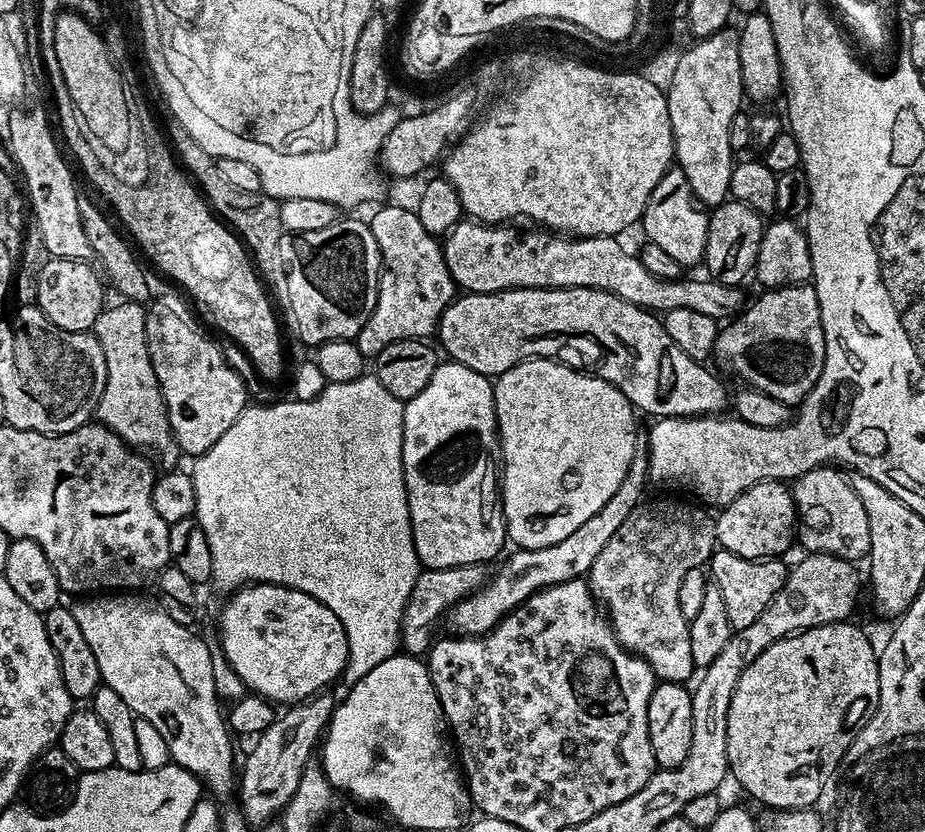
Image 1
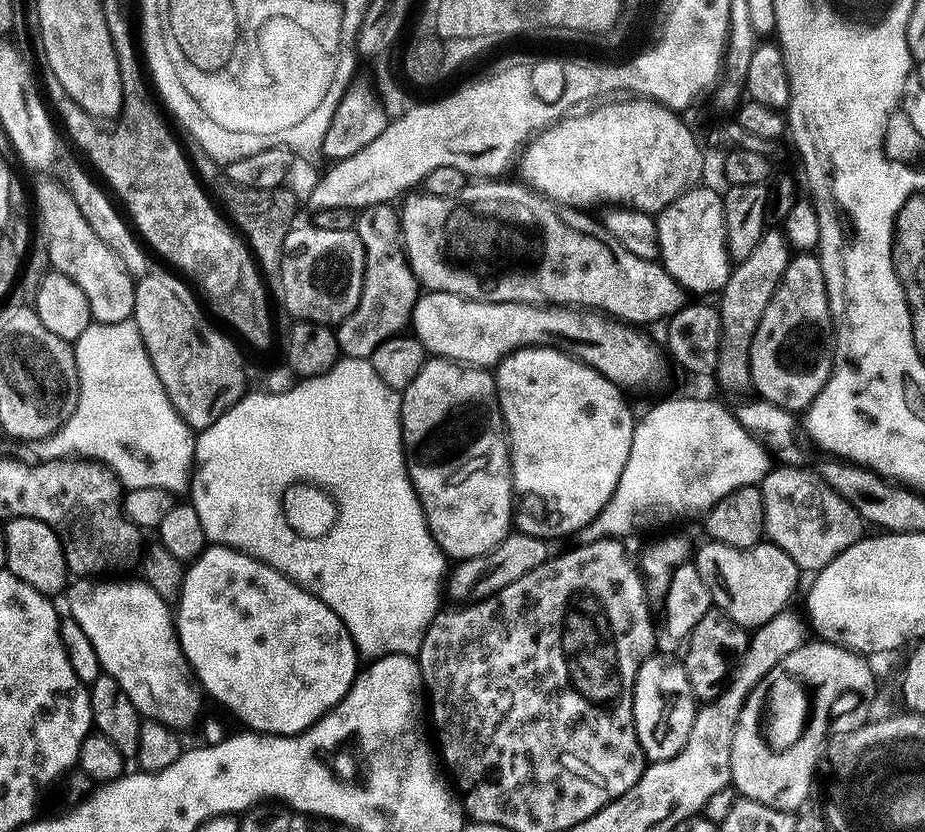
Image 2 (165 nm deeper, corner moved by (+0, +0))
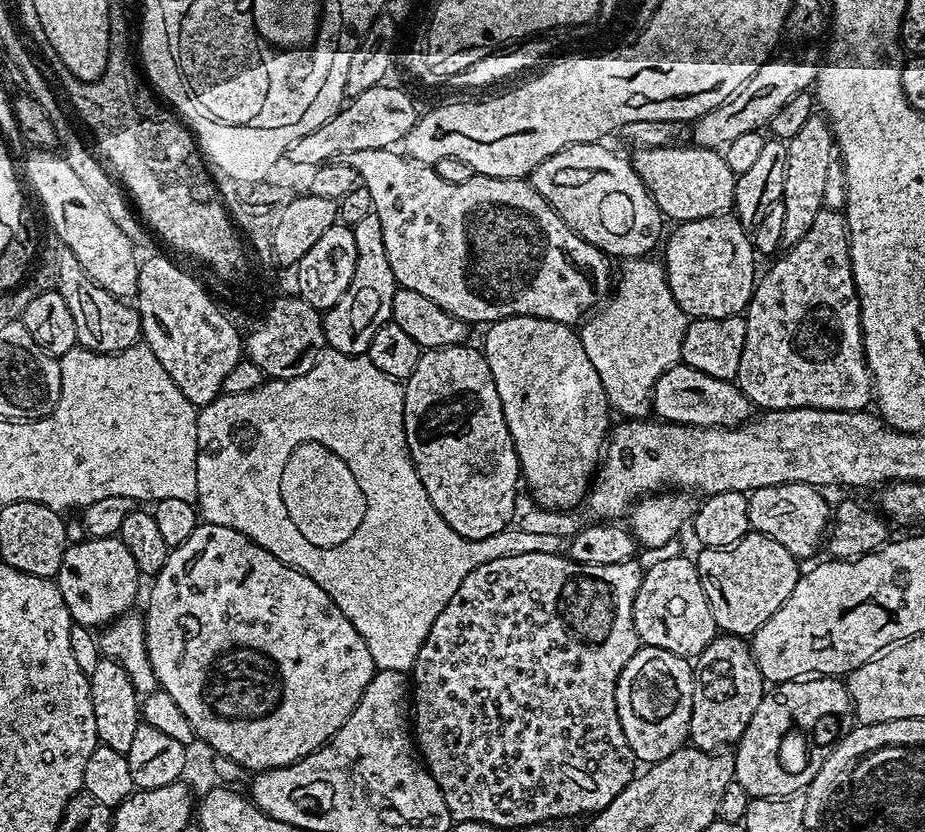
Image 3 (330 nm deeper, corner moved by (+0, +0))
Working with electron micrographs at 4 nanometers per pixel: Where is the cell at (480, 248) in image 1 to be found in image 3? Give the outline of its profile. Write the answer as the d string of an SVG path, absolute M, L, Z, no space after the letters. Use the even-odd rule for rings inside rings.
M379 148L378 150L358 150L347 156L350 166L358 170L363 187L370 190L373 213L382 222L382 238L386 242L386 258L390 258L390 270L394 270L394 278L399 287L414 290L414 294L422 294L422 298L430 298L442 310L452 316L467 322L469 325L491 325L497 320L505 320L508 316L537 316L543 320L553 320L559 324L576 326L581 323L593 310L599 309L609 299L614 288L614 268L611 268L609 257L598 250L590 242L586 242L552 207L538 194L527 179L503 180L493 176L473 175L472 179L455 184L446 182L436 173L435 167L419 164L392 148Z

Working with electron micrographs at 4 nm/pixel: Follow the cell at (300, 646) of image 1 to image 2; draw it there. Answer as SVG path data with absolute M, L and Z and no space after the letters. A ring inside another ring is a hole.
M205 547L204 551L185 567L180 595L174 604L174 625L180 651L187 661L195 683L207 695L209 692L226 711L233 712L244 723L245 729L254 732L270 736L297 736L298 733L305 732L311 724L321 720L348 693L350 686L356 681L358 671L356 644L350 638L342 618L338 618L338 614L334 614L334 610L330 610L330 606L326 606L326 602L322 602L317 596L312 596L305 588L298 586L278 570L274 570L268 564L263 564L260 560L255 560L252 556L248 556L236 548Z

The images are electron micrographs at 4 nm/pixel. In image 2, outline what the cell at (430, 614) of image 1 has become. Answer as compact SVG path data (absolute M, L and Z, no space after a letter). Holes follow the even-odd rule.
M519 530L513 531L496 547L493 552L484 556L476 556L472 560L462 560L455 565L446 582L446 592L453 596L453 601L465 601L472 591L477 597L483 598L493 592L502 590L510 582L518 582L522 574L530 574L530 570L538 570L546 561L553 559L553 541L543 536L531 536Z

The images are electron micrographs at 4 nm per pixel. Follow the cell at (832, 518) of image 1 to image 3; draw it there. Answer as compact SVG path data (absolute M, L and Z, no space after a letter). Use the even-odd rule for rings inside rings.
M774 484L752 489L748 496L748 513L752 528L761 532L763 536L774 538L774 542L782 542L782 546L790 550L790 554L797 562L805 562L804 560L810 559L819 548L821 551L830 528L830 508L828 512L828 504L820 492L823 491L819 487L810 484Z

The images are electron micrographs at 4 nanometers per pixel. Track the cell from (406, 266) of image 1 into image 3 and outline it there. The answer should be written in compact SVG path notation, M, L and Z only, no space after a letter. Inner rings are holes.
M375 214L362 218L353 228L356 247L354 278L334 307L323 313L324 343L333 352L347 356L362 356L367 353L370 338L392 318L394 294L397 290L394 270L390 270L390 258L386 258L386 242L382 238L382 222Z

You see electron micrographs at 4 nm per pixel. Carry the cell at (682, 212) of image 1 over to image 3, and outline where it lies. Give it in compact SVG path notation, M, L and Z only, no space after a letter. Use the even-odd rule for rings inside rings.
M721 214L710 218L685 220L677 223L676 228L667 237L663 245L664 256L662 263L664 273L668 276L668 285L674 294L674 302L689 318L701 320L702 318L726 318L743 313L748 303L752 301L752 290L758 280L756 272L757 253L752 247L752 238L749 229L742 227L739 220L732 214Z

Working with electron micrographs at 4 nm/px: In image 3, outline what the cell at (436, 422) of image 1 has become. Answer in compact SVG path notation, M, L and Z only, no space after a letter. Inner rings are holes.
M467 343L446 346L445 348L430 348L421 351L418 358L418 366L414 366L414 374L403 385L404 389L404 433L408 443L408 453L412 459L412 465L416 467L418 478L422 486L429 495L429 501L434 504L442 518L446 520L450 530L462 534L462 538L471 540L481 540L490 538L490 534L498 534L504 531L513 523L512 515L516 512L516 483L519 485L522 480L520 470L520 459L516 453L516 447L512 441L512 435L508 429L508 423L502 410L502 402L498 398L498 386L494 386L494 374L490 374L490 366L485 358L483 351L479 347L468 348Z

